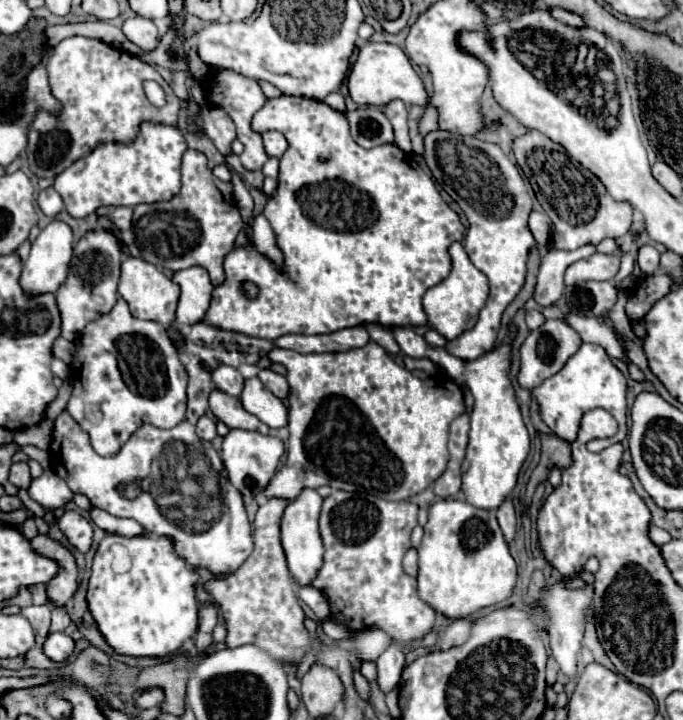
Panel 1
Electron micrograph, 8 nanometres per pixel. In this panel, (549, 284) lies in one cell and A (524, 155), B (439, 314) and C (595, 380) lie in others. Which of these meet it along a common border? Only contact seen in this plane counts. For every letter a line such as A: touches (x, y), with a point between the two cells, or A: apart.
A: touches (575, 248)
B: apart
C: apart

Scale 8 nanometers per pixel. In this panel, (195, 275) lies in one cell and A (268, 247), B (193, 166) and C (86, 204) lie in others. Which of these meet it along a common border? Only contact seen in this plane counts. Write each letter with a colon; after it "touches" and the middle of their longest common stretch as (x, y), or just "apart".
A: apart
B: touches (202, 268)
C: apart

